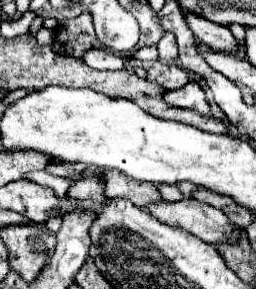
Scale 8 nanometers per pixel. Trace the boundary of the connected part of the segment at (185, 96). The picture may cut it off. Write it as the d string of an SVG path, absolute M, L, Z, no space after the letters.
M188 82L186 86L182 86L178 90L166 90L164 100L166 100L168 106L194 110L198 114L210 116L210 106L206 102L206 94L204 94L202 86L196 84L196 82Z

